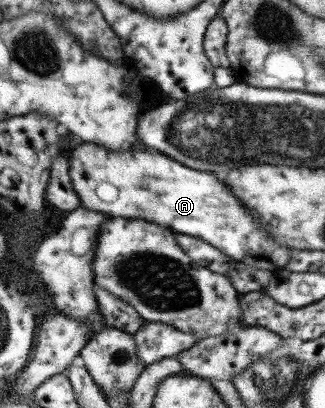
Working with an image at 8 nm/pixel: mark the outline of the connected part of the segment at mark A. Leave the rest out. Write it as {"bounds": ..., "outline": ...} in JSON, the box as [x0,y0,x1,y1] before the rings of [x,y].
{"bounds":[68,142,288,273],"outline":[[[78,142],[74,148],[71,148],[70,157],[68,157],[70,167],[68,175],[71,188],[74,194],[78,196],[79,205],[86,210],[98,212],[113,217],[123,217],[138,219],[150,224],[156,224],[162,228],[170,230],[174,235],[182,233],[190,237],[196,237],[212,247],[221,251],[232,261],[247,262],[252,269],[262,269],[271,273],[274,267],[282,268],[286,265],[288,249],[274,245],[266,233],[258,227],[254,221],[254,216],[248,213],[248,208],[240,205],[240,199],[232,197],[230,191],[216,181],[210,173],[200,173],[194,169],[188,169],[164,154],[150,154],[143,149],[127,149],[126,151],[108,151],[94,143]]]}

